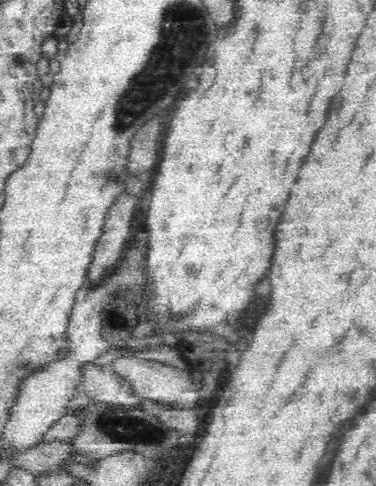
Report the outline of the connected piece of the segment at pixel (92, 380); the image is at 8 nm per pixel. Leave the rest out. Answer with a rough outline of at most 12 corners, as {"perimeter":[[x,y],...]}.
{"perimeter":[[83,363],[81,384],[108,404],[143,408],[128,381],[108,367]]}

